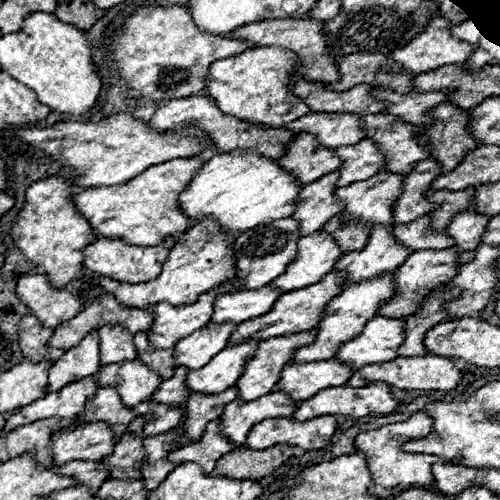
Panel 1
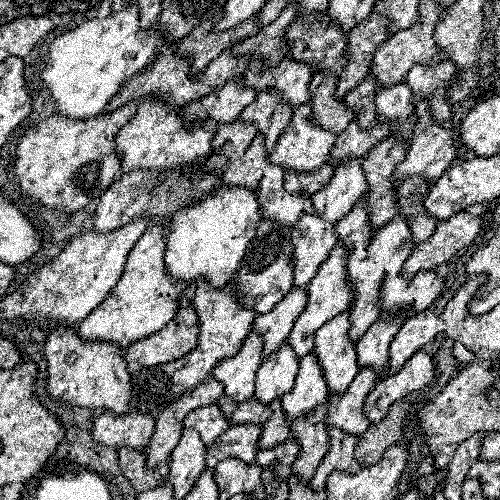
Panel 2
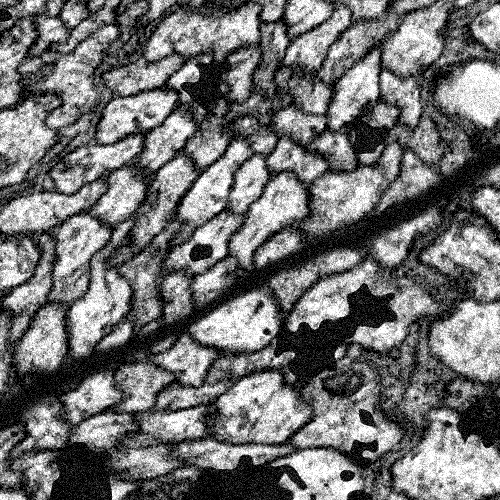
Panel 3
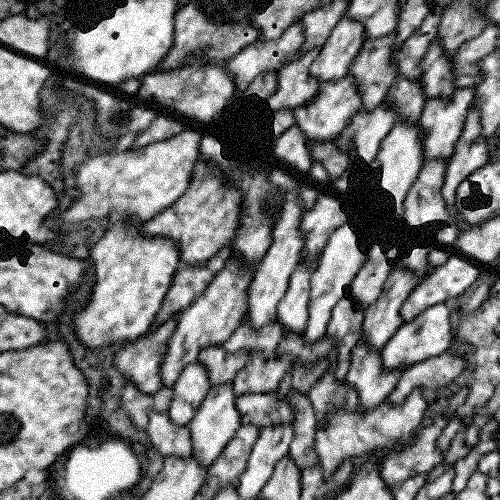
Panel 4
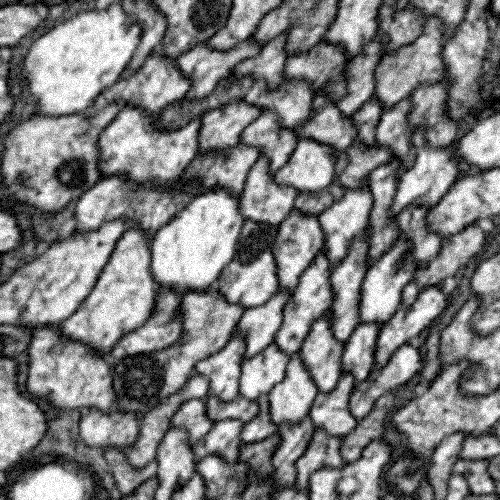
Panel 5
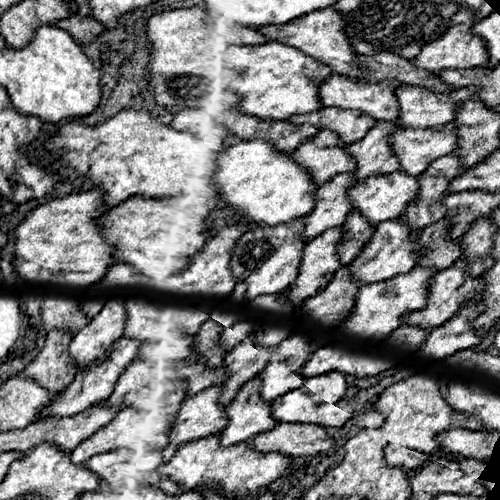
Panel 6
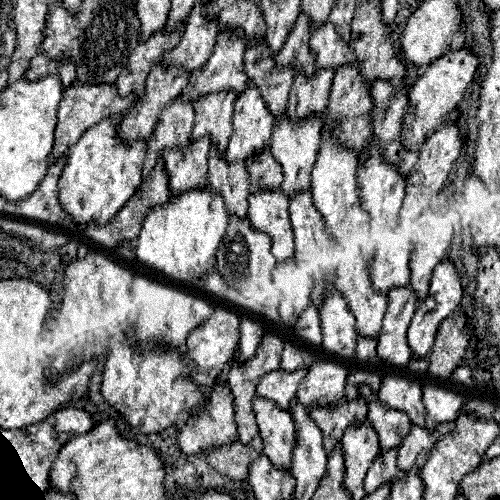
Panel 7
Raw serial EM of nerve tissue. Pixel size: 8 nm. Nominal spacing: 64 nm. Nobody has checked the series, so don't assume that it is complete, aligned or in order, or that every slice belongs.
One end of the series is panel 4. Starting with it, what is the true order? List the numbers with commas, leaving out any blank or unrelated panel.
4, 3, 6, 7, 1, 2, 5

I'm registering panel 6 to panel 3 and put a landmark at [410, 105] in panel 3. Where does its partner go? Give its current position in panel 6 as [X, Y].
[63, 337]

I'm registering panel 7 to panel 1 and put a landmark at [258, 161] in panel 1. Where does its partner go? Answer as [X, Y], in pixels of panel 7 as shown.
[163, 224]

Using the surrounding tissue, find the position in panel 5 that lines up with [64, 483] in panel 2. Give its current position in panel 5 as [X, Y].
[54, 473]

